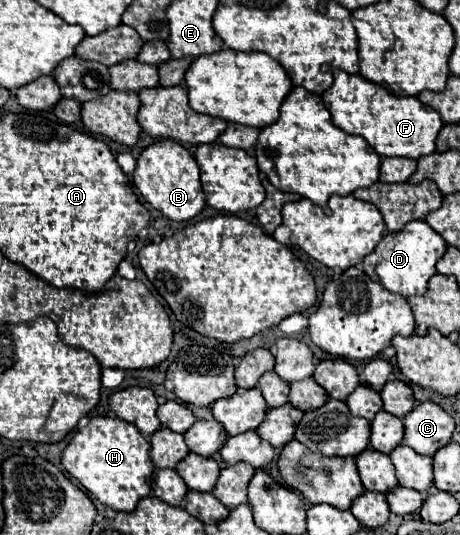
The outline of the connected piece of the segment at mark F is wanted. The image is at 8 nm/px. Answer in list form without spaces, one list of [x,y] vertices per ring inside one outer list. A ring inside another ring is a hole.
[[[336,73],[330,89],[322,93],[322,101],[332,115],[336,127],[346,133],[360,135],[380,157],[410,157],[418,159],[436,149],[434,141],[442,129],[442,117],[418,97],[398,97],[386,87],[376,85],[362,75]]]

